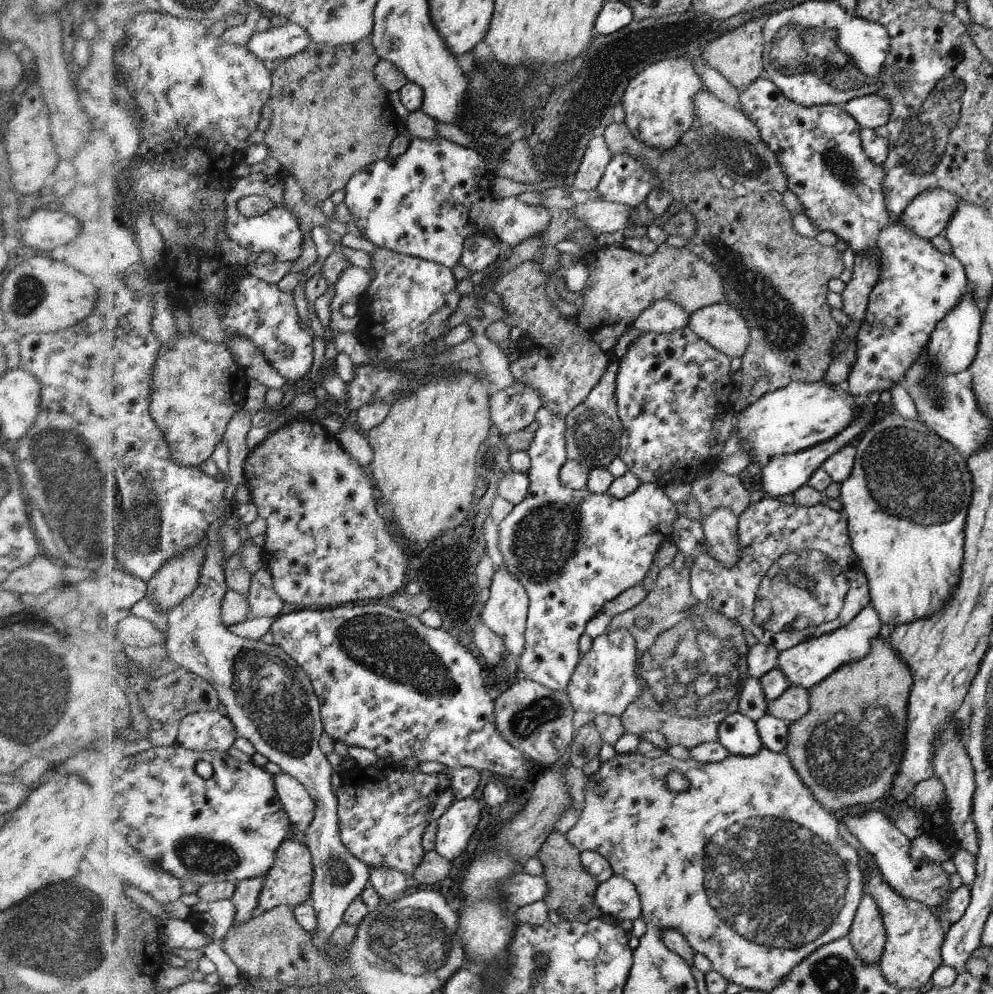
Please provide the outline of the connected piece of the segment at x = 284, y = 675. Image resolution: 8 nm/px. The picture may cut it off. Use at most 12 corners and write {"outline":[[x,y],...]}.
{"outline":[[222,521],[170,654],[217,688],[239,736],[317,802],[317,943],[371,871],[343,841],[323,703],[280,645],[224,625]]}

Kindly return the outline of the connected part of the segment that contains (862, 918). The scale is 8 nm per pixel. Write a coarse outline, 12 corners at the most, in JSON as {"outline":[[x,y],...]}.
{"outline":[[870,894],[861,898],[847,936],[860,959],[878,964],[887,931]]}

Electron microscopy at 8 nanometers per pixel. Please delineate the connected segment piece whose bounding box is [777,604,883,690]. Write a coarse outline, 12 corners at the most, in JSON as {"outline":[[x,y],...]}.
{"outline":[[869,604],[846,626],[781,652],[790,685],[812,689],[867,657],[882,624]]}

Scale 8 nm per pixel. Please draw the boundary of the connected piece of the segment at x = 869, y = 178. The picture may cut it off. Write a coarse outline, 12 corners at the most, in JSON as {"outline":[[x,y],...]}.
{"outline":[[739,93],[819,231],[879,257],[849,394],[903,384],[970,292],[887,209],[836,105]]}

